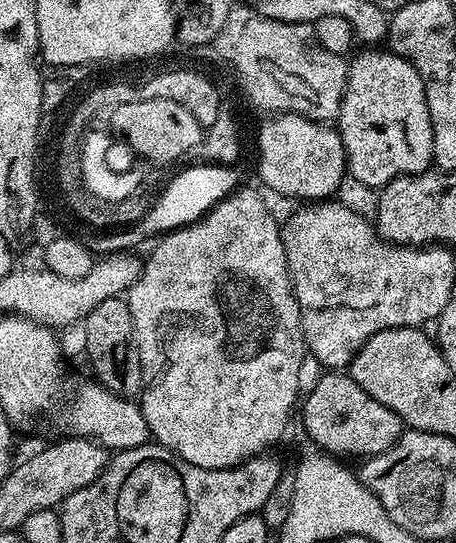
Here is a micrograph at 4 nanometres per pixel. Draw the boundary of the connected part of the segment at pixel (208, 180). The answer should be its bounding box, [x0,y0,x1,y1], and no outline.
[89,163,240,256]

